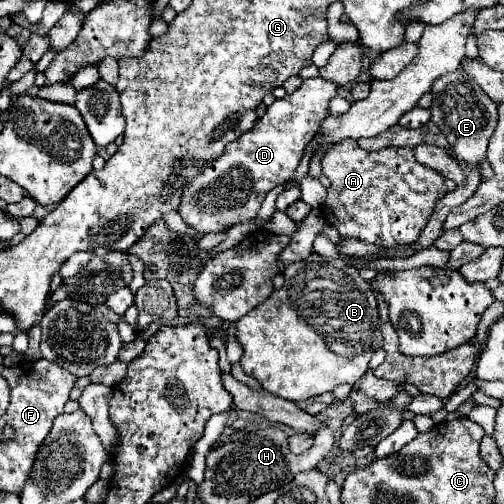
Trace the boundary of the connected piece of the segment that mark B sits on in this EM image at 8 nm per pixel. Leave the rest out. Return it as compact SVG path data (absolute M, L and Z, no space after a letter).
M307 258L303 262L289 264L285 286L273 290L263 304L239 318L235 328L237 340L243 346L239 364L245 374L255 378L267 392L291 402L301 402L323 392L331 392L339 384L353 386L367 372L373 352L383 344L375 292L371 284L359 276L357 268L345 264L343 260L313 262L313 258Z

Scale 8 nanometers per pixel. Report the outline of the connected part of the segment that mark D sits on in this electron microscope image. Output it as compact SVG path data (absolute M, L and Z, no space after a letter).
M317 76L303 80L299 90L267 106L267 112L249 132L229 142L219 158L203 164L201 172L183 184L181 204L177 208L183 222L201 234L207 234L255 218L267 192L293 178L303 148L311 142L315 124L327 118L329 100L335 96L337 88Z

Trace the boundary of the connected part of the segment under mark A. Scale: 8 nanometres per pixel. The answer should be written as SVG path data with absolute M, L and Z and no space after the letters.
M353 140L335 144L321 160L323 174L331 180L323 204L325 222L333 224L341 238L357 238L381 248L413 244L425 228L435 204L451 190L455 182L441 172L415 160L413 148L389 146L379 152L367 152Z

